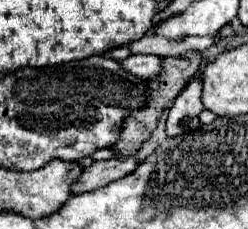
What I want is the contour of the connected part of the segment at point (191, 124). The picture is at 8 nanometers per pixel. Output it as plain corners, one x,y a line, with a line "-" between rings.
195,76
175,98
175,102
167,114
167,134
169,136
181,136
181,134
193,132
201,126
201,122
199,122
199,114
203,112
201,86
203,86
203,80
199,76

